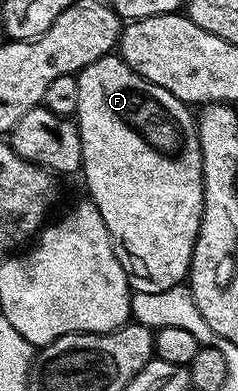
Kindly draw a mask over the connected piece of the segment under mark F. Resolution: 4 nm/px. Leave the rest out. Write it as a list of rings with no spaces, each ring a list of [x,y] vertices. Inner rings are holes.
[[[108,55],[89,63],[79,70],[77,78],[77,124],[83,152],[81,177],[87,180],[87,189],[91,192],[89,199],[97,211],[101,211],[101,219],[105,219],[105,231],[109,231],[111,246],[117,255],[117,263],[121,263],[125,271],[127,284],[136,293],[169,291],[175,285],[184,284],[191,272],[193,247],[197,243],[203,214],[203,160],[192,110],[181,99],[165,91],[165,87],[157,87],[157,83],[149,83],[149,79],[137,75],[137,71],[118,55]],[[121,139],[125,145],[135,145],[135,153],[125,149],[125,155],[135,161],[139,159],[139,169],[143,169],[147,181],[121,181]]]

